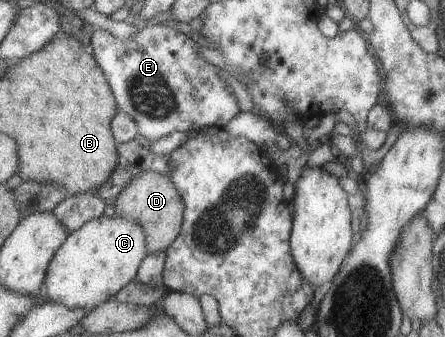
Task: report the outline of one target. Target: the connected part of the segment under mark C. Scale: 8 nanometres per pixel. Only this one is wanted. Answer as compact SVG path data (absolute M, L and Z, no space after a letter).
M104 214L98 216L72 232L58 250L46 282L48 296L57 304L76 309L93 309L135 281L147 255L146 234L137 221L127 220L117 214L113 217Z

